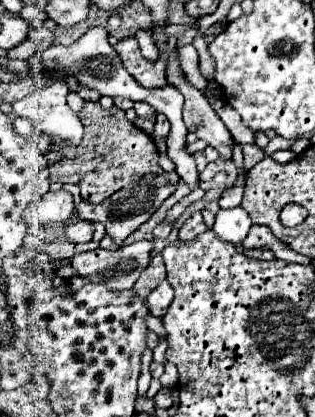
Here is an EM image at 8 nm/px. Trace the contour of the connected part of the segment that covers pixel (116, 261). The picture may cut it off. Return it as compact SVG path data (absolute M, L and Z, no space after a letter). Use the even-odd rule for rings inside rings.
M137 241L117 251L93 249L73 255L73 267L87 279L109 279L113 291L133 287L139 275L151 263L153 241Z

